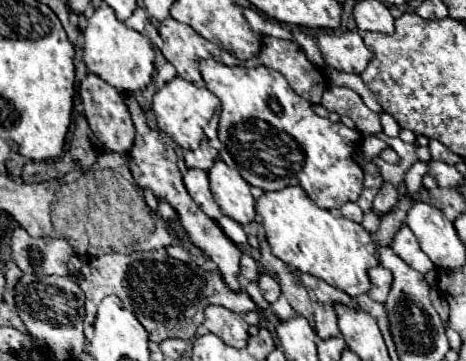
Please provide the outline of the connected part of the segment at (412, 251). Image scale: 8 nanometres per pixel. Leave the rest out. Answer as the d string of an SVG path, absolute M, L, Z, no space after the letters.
M402 224L402 228L396 232L394 236L394 244L392 244L394 252L406 262L410 264L414 270L426 274L428 270L434 268L434 264L430 262L430 258L420 250L416 236L410 232L410 228L406 228L406 224Z

